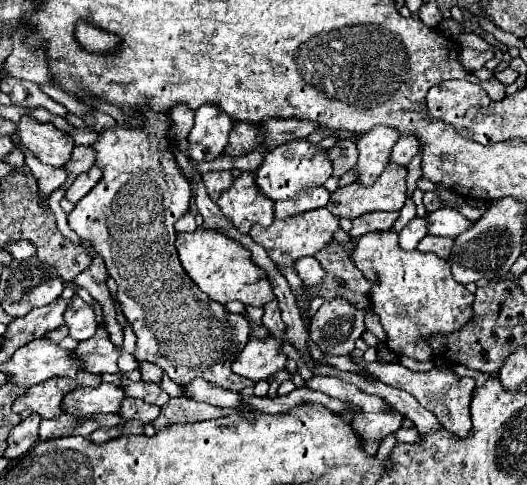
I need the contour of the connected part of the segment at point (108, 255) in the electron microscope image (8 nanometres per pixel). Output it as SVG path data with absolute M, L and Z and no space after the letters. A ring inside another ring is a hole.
M143 116L143 122L143 130L113 126L99 134L99 140L93 144L93 148L97 152L95 164L103 170L103 176L97 186L75 204L75 210L67 218L69 226L83 240L91 242L91 250L95 250L105 260L105 268L117 284L115 300L119 302L121 312L137 336L135 354L139 360L157 364L173 382L181 386L187 384L187 380L199 376L211 384L241 392L245 386L255 382L235 376L231 372L231 360L249 342L249 322L241 314L231 314L223 304L203 296L203 292L195 288L195 282L183 270L175 250L173 224L191 206L191 184L181 174L171 154L173 142L167 136L171 126L169 116Z

